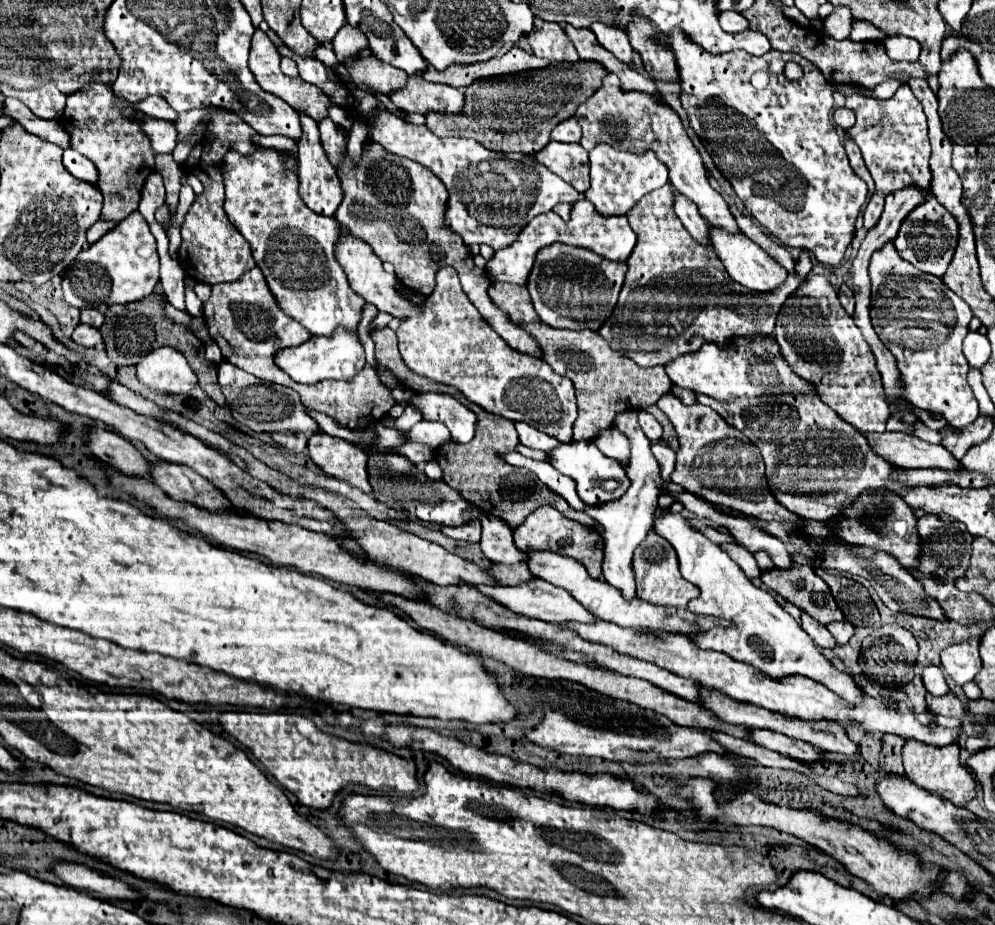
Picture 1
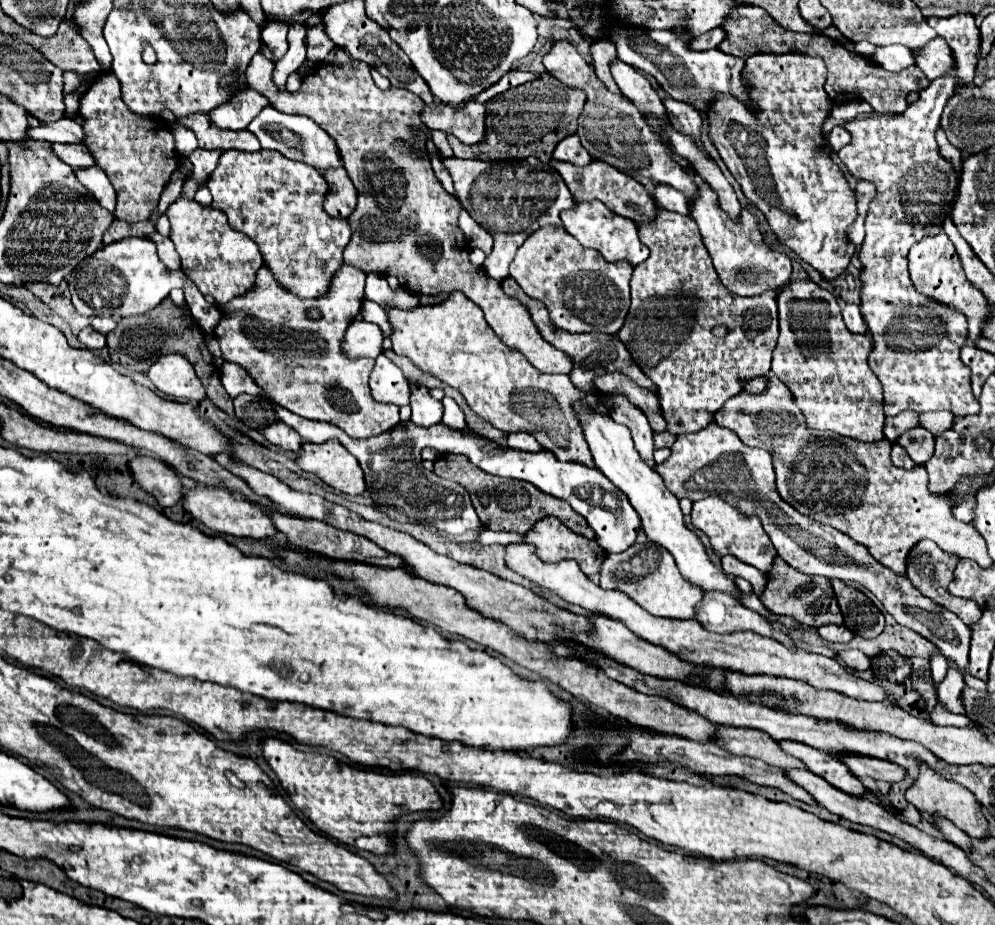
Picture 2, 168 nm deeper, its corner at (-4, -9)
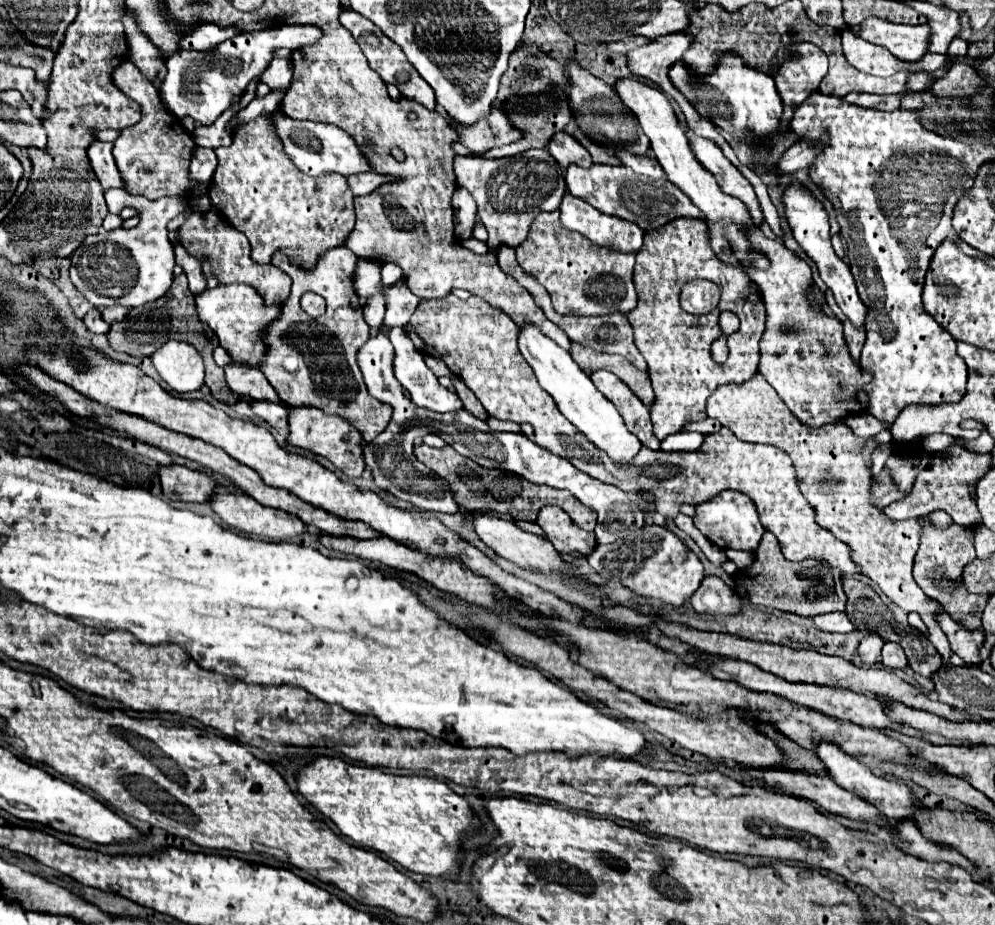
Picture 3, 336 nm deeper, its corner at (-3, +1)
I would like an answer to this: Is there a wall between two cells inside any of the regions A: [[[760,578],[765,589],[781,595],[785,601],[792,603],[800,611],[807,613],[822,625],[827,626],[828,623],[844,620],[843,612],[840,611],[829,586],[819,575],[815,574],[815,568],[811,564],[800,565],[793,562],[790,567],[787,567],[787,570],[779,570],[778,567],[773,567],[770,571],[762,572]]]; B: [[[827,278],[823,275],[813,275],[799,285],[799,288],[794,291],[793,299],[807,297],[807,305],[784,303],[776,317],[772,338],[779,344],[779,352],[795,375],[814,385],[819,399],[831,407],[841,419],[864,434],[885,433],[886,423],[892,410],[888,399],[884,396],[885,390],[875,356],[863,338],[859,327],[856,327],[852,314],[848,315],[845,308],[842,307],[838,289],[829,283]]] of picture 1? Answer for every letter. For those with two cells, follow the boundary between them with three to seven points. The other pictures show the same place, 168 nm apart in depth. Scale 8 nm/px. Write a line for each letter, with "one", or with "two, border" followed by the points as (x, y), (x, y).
A: one
B: one

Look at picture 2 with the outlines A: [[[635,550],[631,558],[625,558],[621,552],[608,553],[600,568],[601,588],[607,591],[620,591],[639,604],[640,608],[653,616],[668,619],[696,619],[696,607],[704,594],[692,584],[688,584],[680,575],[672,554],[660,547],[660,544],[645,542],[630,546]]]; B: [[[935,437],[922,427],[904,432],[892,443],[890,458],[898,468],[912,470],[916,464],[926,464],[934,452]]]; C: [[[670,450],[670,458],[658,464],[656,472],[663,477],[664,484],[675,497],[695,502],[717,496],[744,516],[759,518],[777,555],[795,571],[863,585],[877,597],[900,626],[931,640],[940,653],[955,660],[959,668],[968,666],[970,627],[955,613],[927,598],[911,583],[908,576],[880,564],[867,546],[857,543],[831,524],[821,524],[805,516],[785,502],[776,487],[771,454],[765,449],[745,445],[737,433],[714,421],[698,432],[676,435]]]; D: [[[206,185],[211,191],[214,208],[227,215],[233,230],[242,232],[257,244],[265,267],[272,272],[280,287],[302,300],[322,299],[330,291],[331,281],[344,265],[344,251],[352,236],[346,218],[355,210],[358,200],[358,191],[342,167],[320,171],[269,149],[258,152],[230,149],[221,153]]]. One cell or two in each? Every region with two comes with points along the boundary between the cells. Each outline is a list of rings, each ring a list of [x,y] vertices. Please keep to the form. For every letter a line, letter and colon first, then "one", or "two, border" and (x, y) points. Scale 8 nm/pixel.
A: one
B: two, border (896, 443), (907, 452), (916, 463)
C: one
D: two, border (322, 171), (321, 174), (327, 187), (322, 207), (327, 214), (345, 219)

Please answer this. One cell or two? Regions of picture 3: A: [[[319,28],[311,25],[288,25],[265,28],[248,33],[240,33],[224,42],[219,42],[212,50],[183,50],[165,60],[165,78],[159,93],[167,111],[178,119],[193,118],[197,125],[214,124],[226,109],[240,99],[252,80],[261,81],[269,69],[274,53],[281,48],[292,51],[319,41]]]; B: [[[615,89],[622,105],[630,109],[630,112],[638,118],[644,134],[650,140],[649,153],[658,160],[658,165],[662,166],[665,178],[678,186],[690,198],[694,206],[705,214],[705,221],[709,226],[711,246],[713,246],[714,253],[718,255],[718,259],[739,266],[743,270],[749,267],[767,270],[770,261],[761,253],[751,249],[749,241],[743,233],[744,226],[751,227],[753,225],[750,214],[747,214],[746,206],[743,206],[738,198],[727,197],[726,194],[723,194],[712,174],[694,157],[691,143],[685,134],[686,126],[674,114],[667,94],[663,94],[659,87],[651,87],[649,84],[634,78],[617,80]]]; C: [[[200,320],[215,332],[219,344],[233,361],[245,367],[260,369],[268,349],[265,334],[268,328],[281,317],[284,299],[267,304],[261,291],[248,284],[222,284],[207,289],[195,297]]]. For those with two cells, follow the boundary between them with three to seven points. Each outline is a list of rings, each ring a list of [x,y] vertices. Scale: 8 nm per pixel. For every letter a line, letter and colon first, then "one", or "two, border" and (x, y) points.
A: one
B: one
C: one

